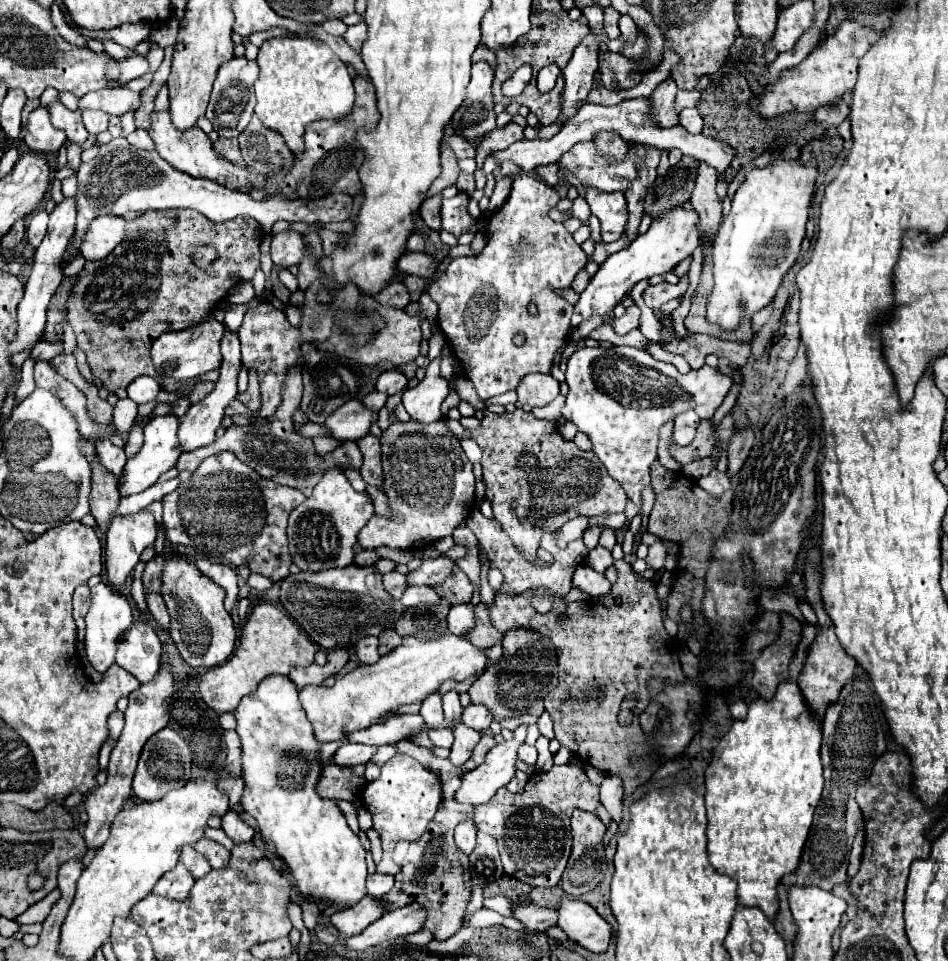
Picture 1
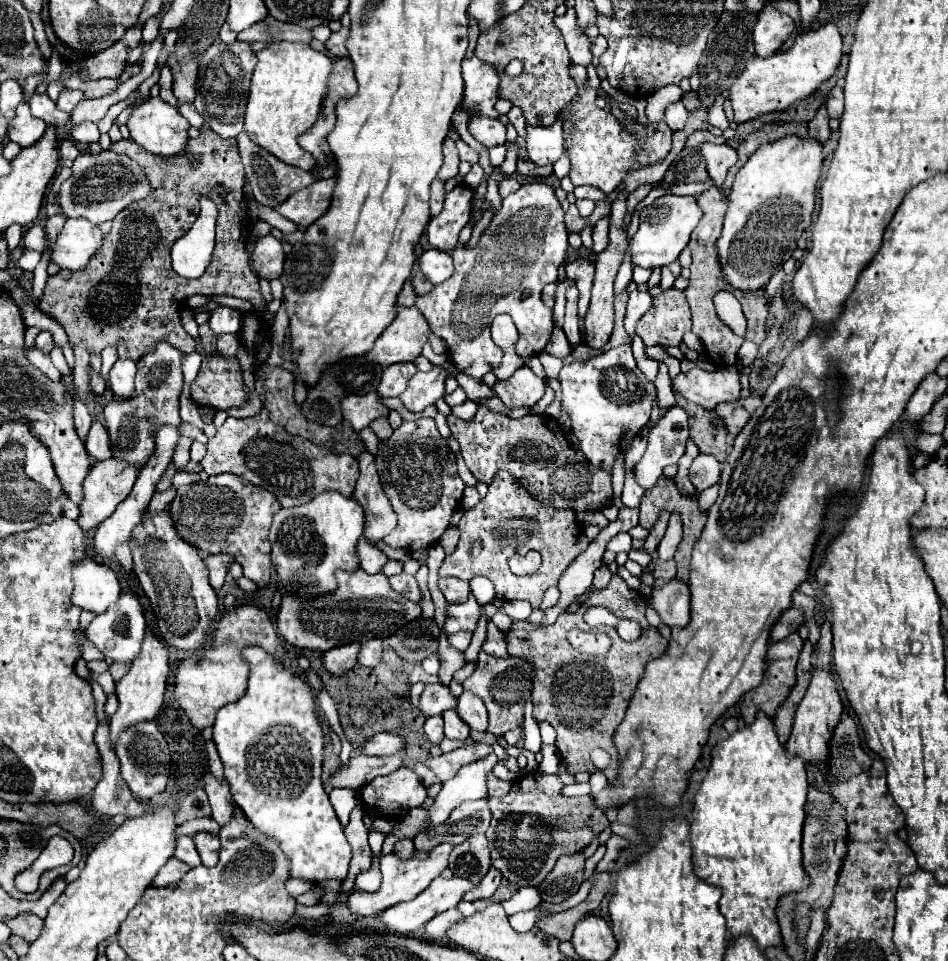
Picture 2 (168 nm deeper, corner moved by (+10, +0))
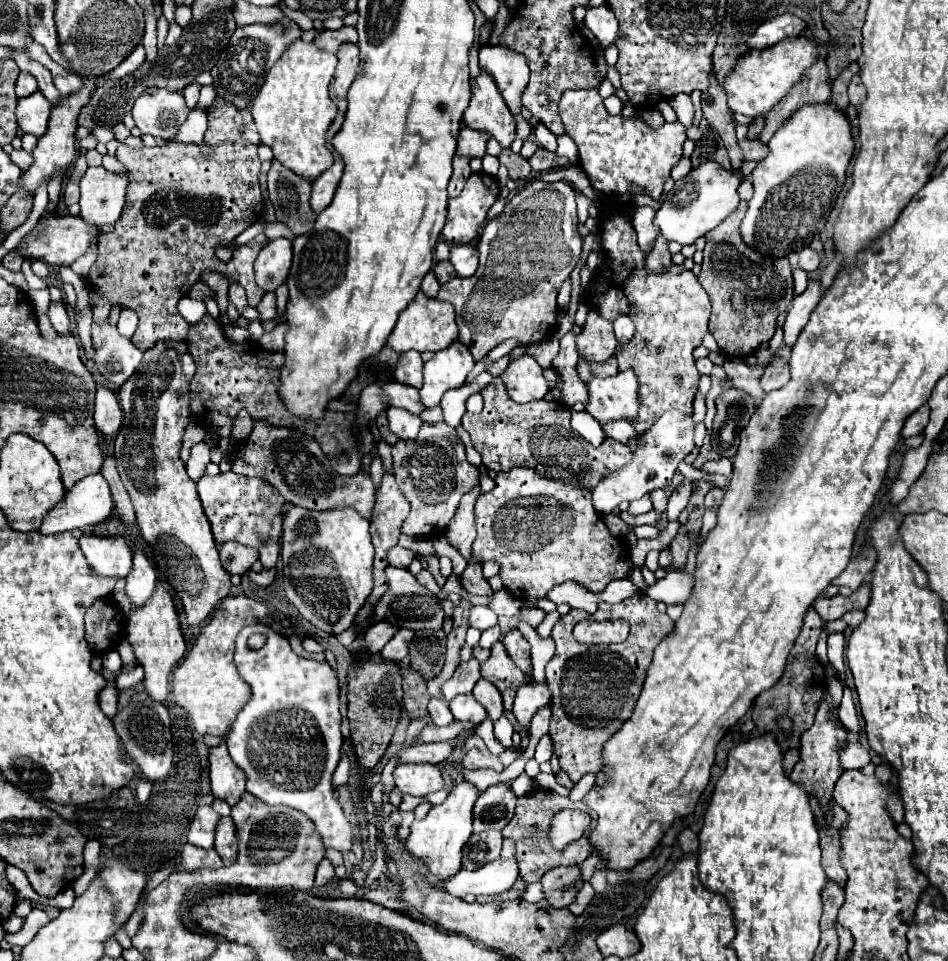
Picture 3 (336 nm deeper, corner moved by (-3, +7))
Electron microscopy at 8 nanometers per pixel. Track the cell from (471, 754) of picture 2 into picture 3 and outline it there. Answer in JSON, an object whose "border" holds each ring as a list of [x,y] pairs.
{"border":[[[470,749],[466,755],[464,755],[464,761],[462,761],[462,767],[464,769],[482,769],[482,767],[492,767],[496,771],[502,771],[504,765],[500,761],[498,755],[482,755],[480,749]]]}

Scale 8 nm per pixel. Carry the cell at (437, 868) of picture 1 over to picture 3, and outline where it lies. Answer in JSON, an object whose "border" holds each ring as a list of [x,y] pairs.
{"border":[[[508,783],[492,785],[480,793],[474,805],[474,833],[486,829],[502,829],[514,815],[516,795]]]}

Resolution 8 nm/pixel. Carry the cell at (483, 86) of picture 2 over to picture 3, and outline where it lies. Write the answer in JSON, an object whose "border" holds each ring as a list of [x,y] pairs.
{"border":[[[484,45],[480,49],[480,69],[496,81],[496,87],[504,97],[508,109],[512,111],[512,115],[518,115],[522,109],[520,95],[528,85],[530,73],[524,55],[500,45]]]}

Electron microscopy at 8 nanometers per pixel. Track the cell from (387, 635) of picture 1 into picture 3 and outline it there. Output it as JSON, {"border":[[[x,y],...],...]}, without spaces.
{"border":[[[400,665],[400,675],[402,675],[402,689],[404,689],[404,707],[408,709],[410,717],[416,719],[426,715],[428,701],[430,701],[426,679],[412,667],[402,667],[402,665]]]}

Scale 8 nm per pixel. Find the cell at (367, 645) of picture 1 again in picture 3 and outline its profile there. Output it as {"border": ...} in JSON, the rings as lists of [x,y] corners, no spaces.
{"border":[[[400,629],[382,649],[382,659],[392,659],[392,661],[402,661],[408,655],[408,643],[412,641],[414,633],[408,629]]]}

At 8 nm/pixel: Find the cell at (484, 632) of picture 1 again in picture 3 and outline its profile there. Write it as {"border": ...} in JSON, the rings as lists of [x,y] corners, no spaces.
{"border":[[[510,629],[502,637],[502,645],[506,647],[506,651],[512,657],[512,661],[528,675],[528,669],[530,669],[530,645],[522,637],[522,633],[518,629]]]}

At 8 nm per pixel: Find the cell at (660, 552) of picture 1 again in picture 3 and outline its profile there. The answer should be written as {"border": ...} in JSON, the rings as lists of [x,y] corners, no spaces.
{"border":[[[684,479],[678,487],[676,487],[676,491],[670,495],[670,501],[668,501],[668,521],[676,521],[678,519],[678,515],[686,509],[686,503],[688,503],[688,499],[690,499],[690,495],[692,495],[692,483],[688,481],[688,479]]]}

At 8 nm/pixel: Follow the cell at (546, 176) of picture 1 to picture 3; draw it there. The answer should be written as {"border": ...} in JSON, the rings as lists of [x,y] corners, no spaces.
{"border":[[[538,149],[530,159],[528,159],[530,167],[536,171],[536,173],[542,173],[542,171],[550,171],[550,169],[560,169],[560,167],[566,167],[568,165],[568,159],[566,157],[558,157],[556,153],[550,153],[546,149]]]}

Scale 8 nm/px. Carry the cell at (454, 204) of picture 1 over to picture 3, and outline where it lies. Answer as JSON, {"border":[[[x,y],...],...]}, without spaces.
{"border":[[[472,173],[462,193],[448,201],[448,219],[442,235],[450,245],[470,245],[476,241],[478,225],[498,197],[498,181],[486,173]]]}

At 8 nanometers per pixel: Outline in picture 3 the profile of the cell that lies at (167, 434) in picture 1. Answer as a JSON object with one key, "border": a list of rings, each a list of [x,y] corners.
{"border":[[[96,473],[96,475],[84,477],[82,481],[78,481],[74,485],[74,489],[66,491],[64,501],[46,515],[40,531],[42,533],[60,533],[60,531],[70,531],[70,529],[82,529],[84,531],[88,527],[104,523],[112,515],[112,509],[114,509],[114,501],[112,501],[110,485],[102,477],[102,473]]]}

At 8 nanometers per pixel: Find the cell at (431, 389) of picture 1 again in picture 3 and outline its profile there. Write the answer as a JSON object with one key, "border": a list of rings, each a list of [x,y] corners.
{"border":[[[454,341],[450,347],[438,351],[428,363],[424,363],[424,385],[420,389],[420,401],[428,409],[440,405],[440,399],[448,389],[464,385],[464,379],[472,367],[474,359],[460,341]]]}

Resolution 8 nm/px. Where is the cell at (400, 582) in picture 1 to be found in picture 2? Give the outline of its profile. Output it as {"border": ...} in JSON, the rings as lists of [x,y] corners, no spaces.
{"border":[[[403,572],[403,574],[399,574],[399,576],[389,578],[389,582],[391,582],[391,588],[393,588],[395,592],[403,594],[405,598],[409,598],[409,600],[413,600],[413,602],[421,600],[421,590],[419,590],[419,586],[417,586],[415,576],[409,576],[409,574]]]}

